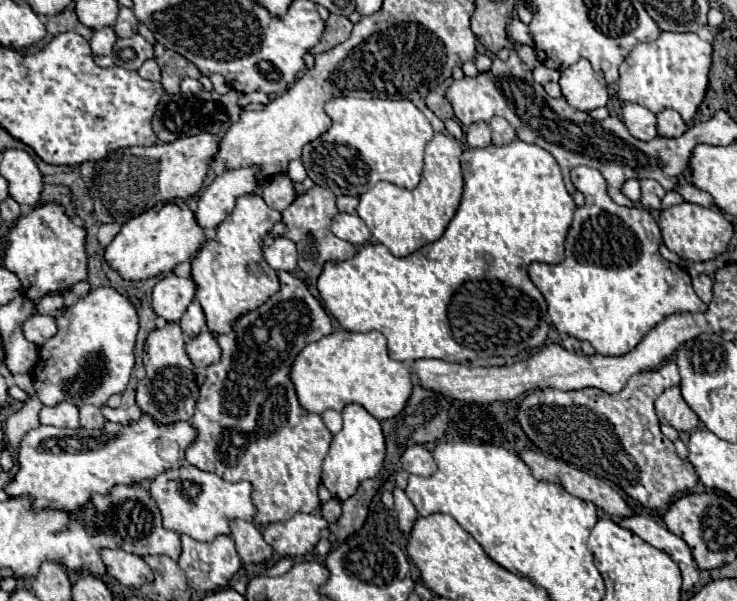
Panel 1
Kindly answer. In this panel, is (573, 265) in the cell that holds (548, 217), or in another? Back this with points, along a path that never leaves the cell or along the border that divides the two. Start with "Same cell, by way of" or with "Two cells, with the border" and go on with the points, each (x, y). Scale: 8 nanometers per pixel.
Two cells, with the border (548, 314), (546, 299), (542, 292), (536, 288), (532, 280), (529, 279), (528, 268), (534, 262), (561, 264), (565, 260), (565, 241), (577, 208)

